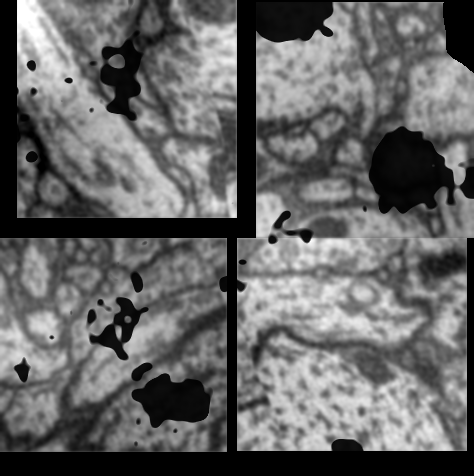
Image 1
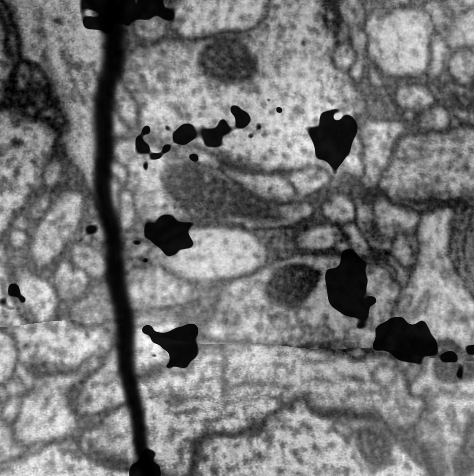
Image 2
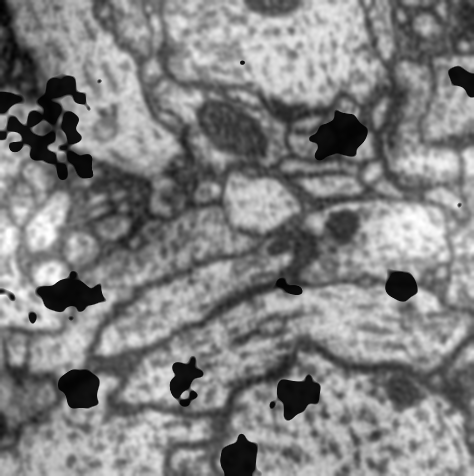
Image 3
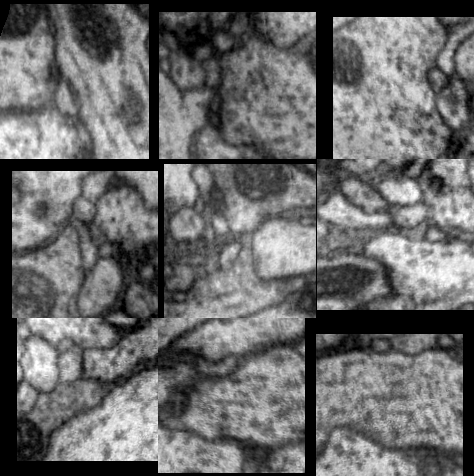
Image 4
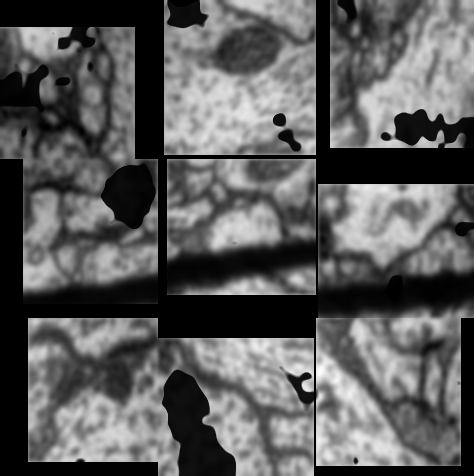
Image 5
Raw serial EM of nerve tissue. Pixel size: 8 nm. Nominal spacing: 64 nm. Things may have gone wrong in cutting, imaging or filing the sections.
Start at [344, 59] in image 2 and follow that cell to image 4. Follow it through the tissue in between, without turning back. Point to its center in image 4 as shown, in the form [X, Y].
[438, 81]

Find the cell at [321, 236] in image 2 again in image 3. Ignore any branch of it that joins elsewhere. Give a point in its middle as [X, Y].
[319, 187]

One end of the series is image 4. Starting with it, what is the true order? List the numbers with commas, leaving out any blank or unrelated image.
4, 5, 3, 1, 2

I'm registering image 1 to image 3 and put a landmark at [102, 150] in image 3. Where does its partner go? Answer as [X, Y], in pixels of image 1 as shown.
[104, 197]

